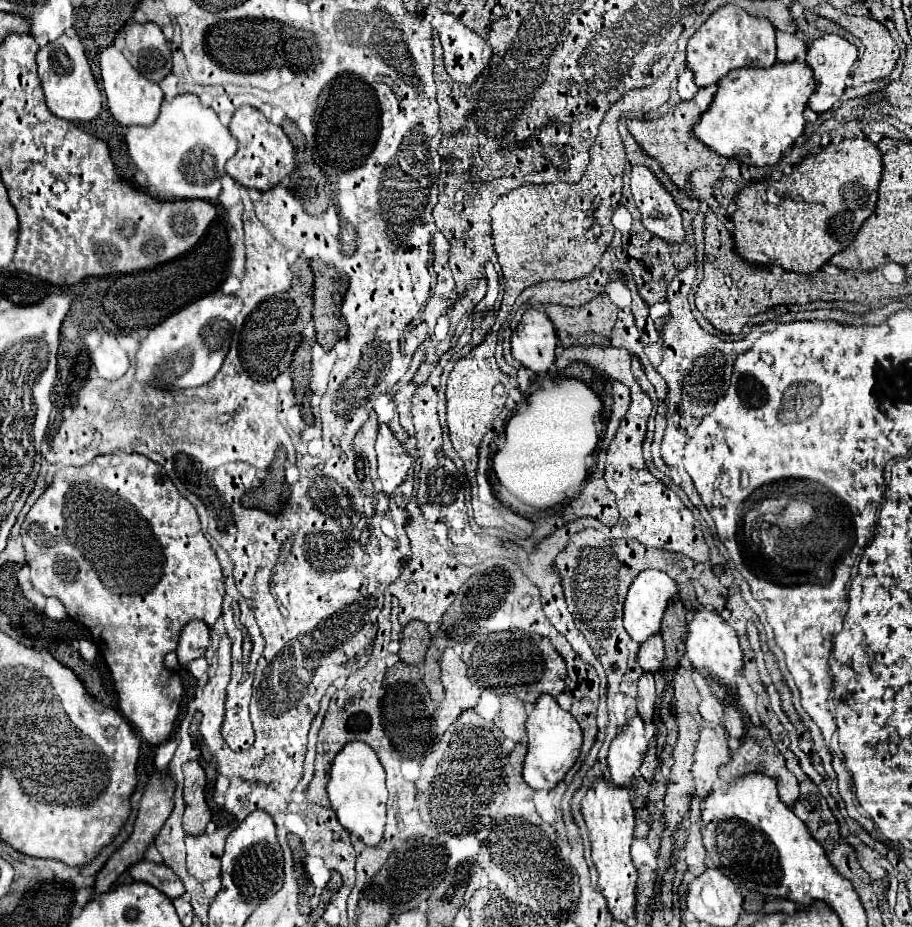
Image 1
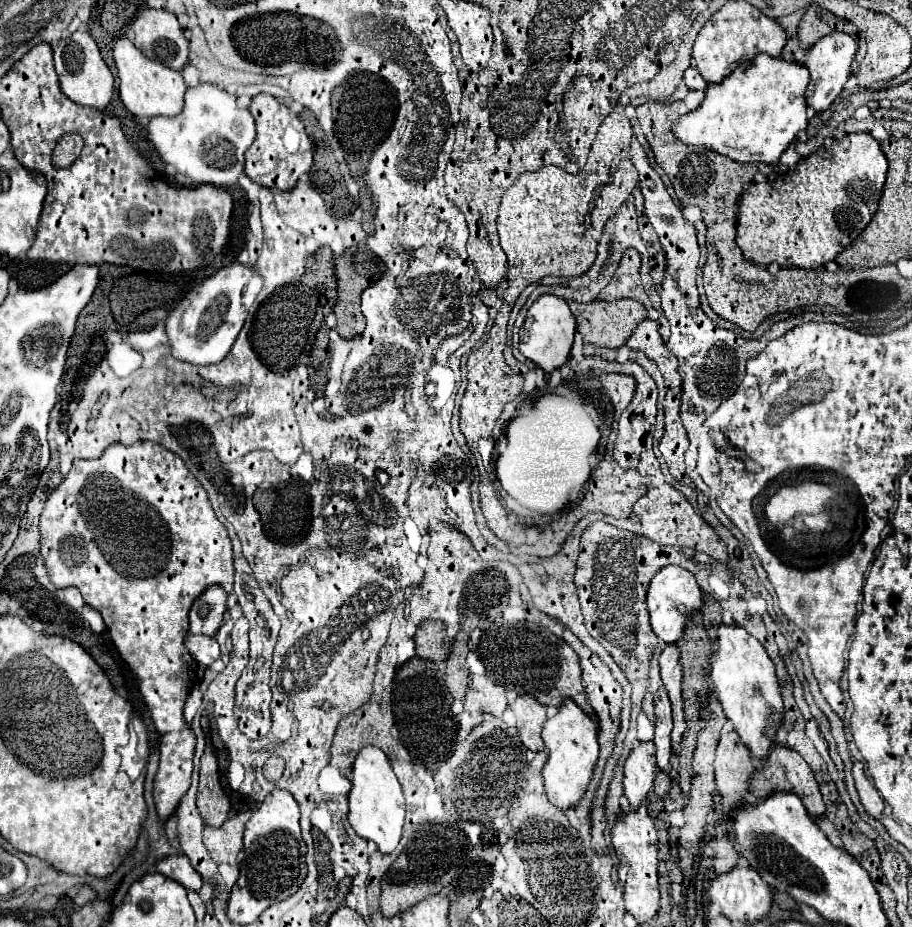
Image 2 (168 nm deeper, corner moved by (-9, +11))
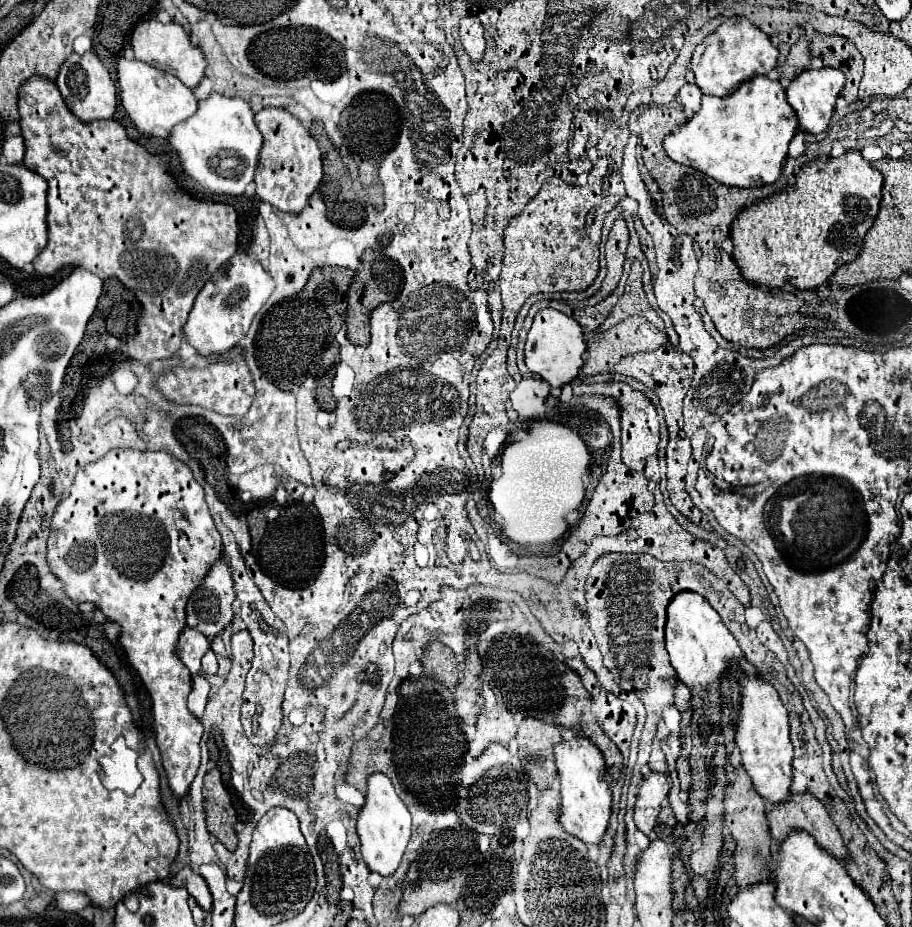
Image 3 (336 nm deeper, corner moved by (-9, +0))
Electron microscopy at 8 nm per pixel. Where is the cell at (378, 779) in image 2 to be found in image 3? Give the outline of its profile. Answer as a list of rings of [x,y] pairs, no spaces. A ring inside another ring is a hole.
[[[382,772],[368,776],[366,802],[358,814],[358,836],[362,844],[362,856],[368,868],[382,876],[394,874],[410,840],[410,812],[406,804],[398,798],[390,778]]]

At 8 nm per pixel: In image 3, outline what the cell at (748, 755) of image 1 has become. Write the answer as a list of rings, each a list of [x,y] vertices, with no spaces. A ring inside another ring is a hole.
[[[810,792],[790,794],[790,798],[786,802],[780,802],[776,806],[772,806],[772,810],[766,812],[766,818],[768,818],[768,826],[770,826],[770,836],[774,838],[774,842],[780,842],[788,834],[788,830],[800,828],[800,830],[806,830],[808,834],[812,834],[816,838],[818,846],[824,848],[824,850],[828,850],[836,858],[848,858],[848,852],[844,848],[844,842],[842,842],[842,836],[840,836],[838,828],[830,820],[824,804],[820,804],[818,798],[812,796]]]

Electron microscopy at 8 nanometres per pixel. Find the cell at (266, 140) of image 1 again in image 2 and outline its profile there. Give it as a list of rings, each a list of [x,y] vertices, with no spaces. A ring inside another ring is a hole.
[[[260,93],[252,99],[250,111],[256,119],[256,141],[246,151],[244,173],[258,185],[278,191],[290,191],[298,183],[300,175],[308,173],[314,163],[314,143],[306,135],[306,129],[296,113],[278,103],[272,95]]]

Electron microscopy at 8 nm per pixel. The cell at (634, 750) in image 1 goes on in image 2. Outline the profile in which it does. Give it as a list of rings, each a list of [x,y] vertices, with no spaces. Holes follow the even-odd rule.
[[[654,743],[636,745],[624,765],[624,795],[634,809],[646,799],[656,777],[656,747]]]

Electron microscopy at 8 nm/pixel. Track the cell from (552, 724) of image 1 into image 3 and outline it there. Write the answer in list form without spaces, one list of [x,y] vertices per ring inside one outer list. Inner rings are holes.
[[[578,734],[572,740],[562,740],[560,744],[554,746],[554,758],[556,758],[556,768],[560,776],[560,826],[580,838],[586,844],[598,844],[606,826],[608,826],[608,816],[610,816],[610,802],[612,802],[612,792],[610,786],[604,780],[606,766],[604,766],[604,756],[598,750],[598,746]]]

